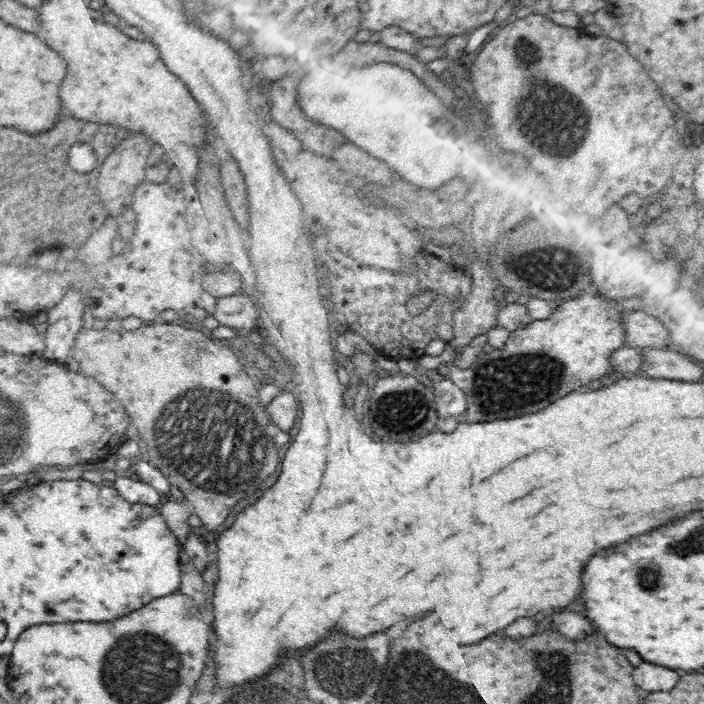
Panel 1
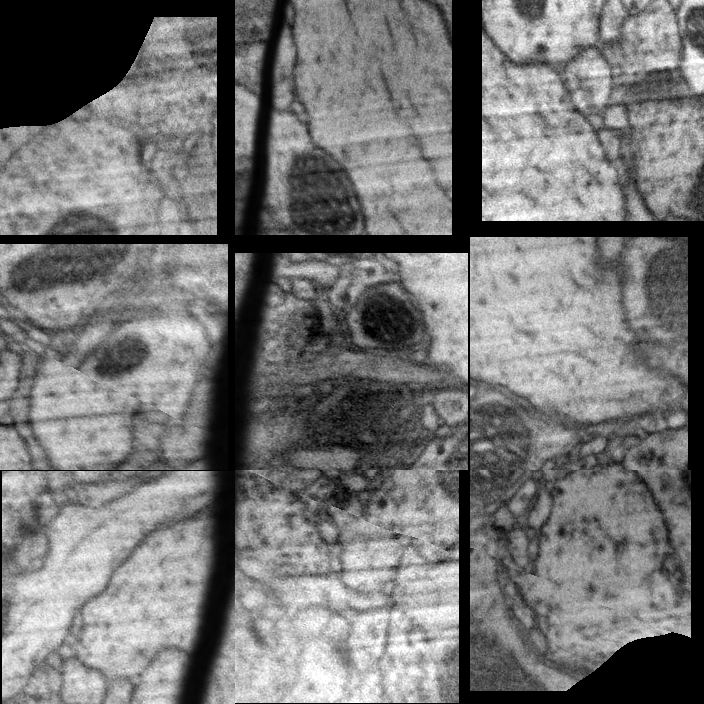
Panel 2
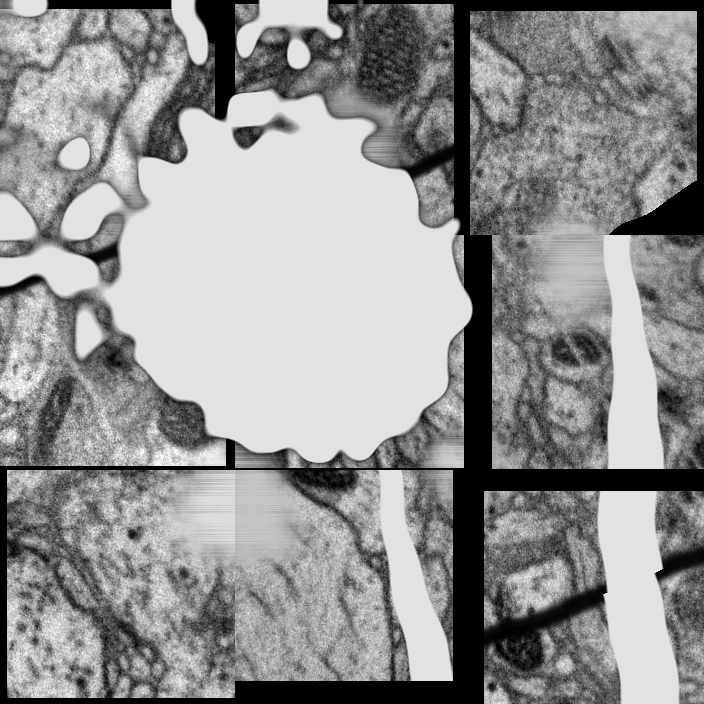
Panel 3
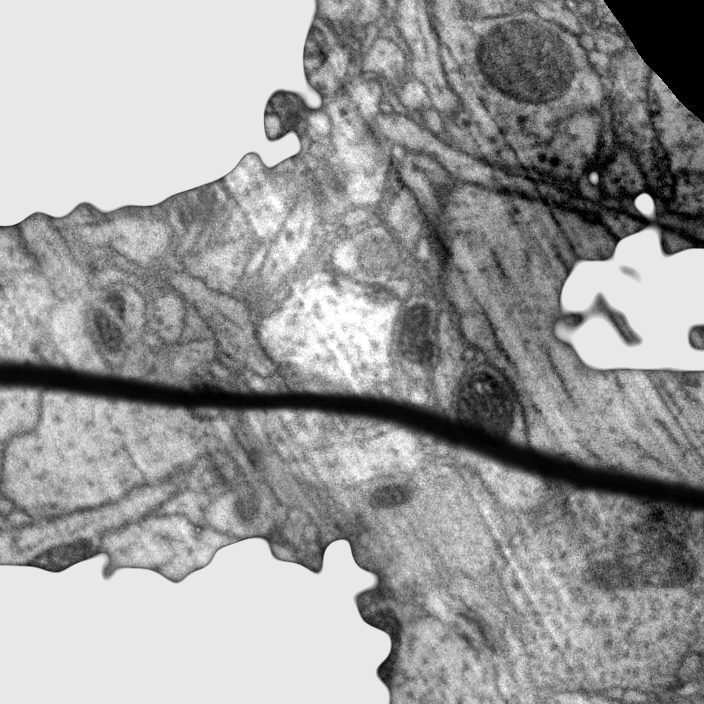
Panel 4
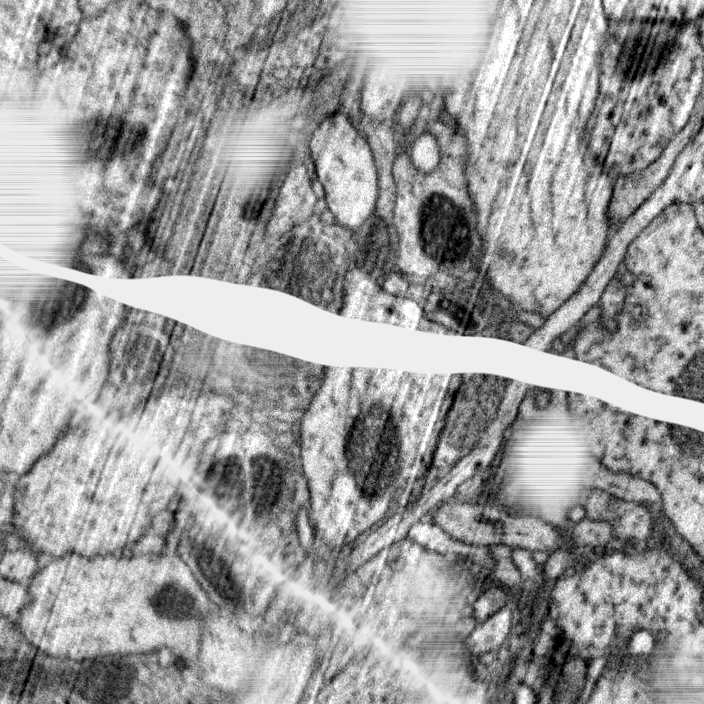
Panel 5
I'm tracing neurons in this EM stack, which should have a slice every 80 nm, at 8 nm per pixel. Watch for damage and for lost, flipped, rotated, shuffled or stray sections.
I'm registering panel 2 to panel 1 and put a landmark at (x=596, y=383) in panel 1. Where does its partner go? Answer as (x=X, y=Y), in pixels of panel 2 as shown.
(x=303, y=112)

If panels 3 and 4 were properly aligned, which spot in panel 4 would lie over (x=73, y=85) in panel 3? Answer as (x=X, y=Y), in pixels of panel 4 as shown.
(x=38, y=454)

